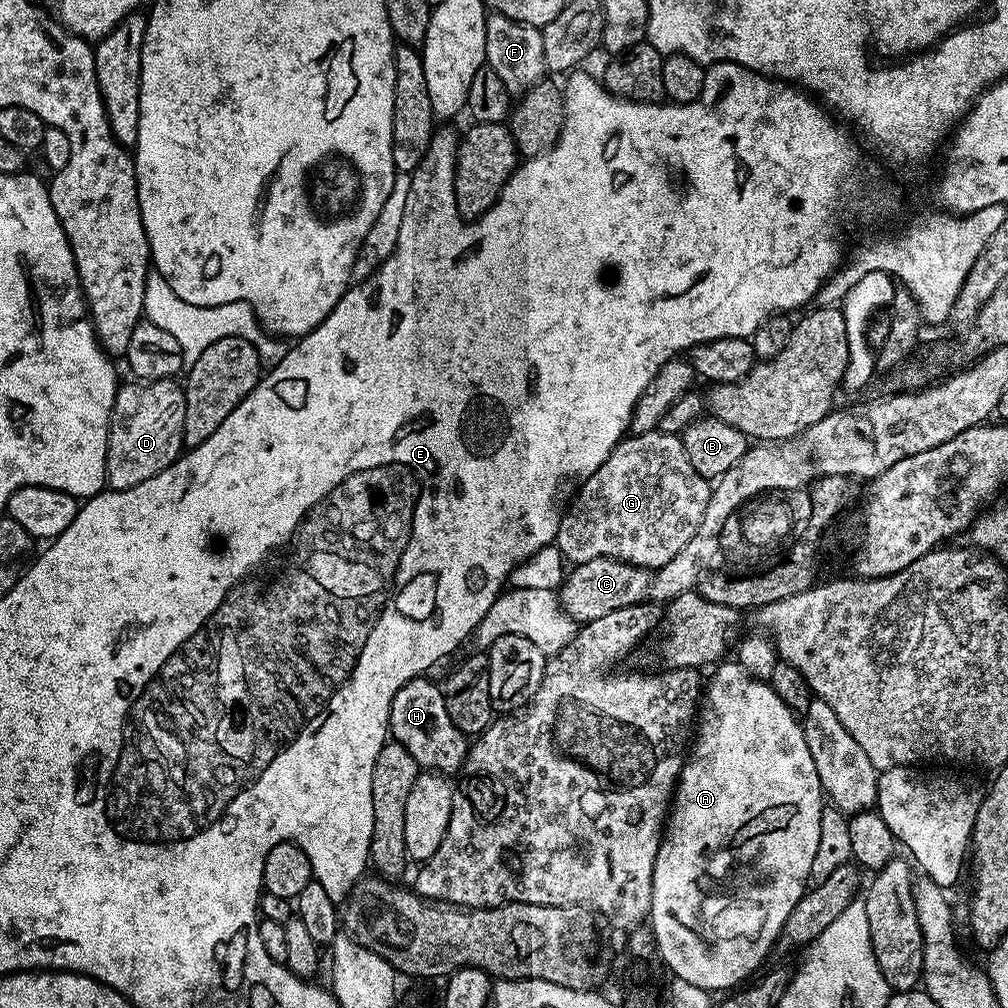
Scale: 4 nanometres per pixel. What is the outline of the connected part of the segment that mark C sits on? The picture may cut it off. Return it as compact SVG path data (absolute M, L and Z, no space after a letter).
M610 557L594 558L575 565L565 575L558 590L559 602L565 613L583 626L622 606L641 603L649 593L651 577L651 573L642 567Z

